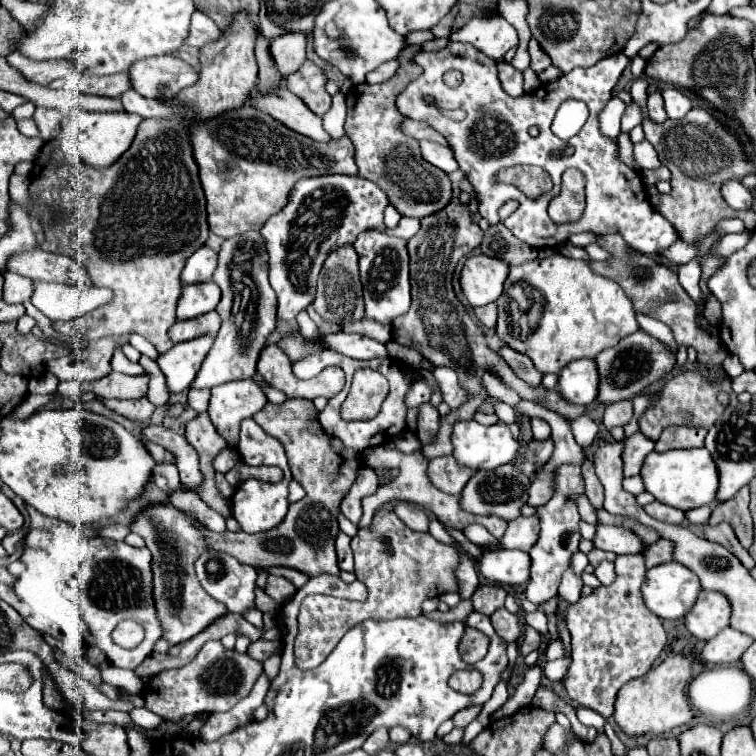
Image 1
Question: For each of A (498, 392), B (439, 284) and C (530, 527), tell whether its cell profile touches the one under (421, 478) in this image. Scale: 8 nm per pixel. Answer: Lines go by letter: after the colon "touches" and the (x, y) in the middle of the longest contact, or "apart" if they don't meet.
A: apart
B: touches (424, 454)
C: touches (505, 529)

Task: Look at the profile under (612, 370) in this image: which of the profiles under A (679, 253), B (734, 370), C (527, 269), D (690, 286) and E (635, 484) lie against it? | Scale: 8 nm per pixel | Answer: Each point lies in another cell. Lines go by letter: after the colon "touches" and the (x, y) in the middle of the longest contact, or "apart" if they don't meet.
A: apart
B: apart
C: touches (617, 343)
D: apart
E: apart

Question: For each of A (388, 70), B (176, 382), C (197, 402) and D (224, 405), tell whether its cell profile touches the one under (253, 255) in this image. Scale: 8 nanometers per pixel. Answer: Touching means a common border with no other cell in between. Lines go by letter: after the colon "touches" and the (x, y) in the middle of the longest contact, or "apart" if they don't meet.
A: apart
B: touches (202, 362)
C: touches (200, 388)
D: touches (230, 381)

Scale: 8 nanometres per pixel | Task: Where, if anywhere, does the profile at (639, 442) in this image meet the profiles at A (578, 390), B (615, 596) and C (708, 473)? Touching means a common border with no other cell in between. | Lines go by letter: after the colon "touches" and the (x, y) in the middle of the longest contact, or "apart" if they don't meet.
A: apart
B: apart
C: touches (644, 462)

